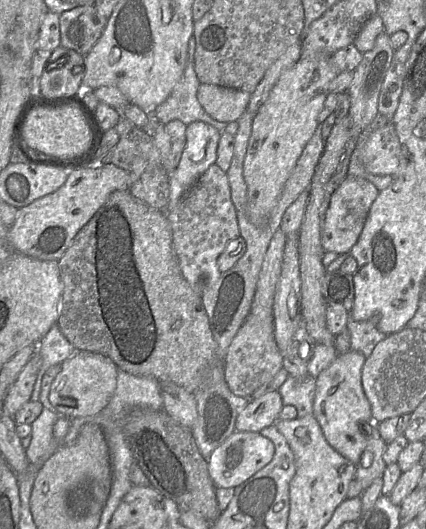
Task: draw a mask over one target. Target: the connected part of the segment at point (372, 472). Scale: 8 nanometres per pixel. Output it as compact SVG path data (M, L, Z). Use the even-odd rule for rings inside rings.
M373 420L366 422L372 425L371 432L365 433L367 444L361 459L356 466L355 478L360 482L363 491L367 489L375 479L383 477L387 467L383 460L383 453L386 450L387 443L382 439L378 423Z

